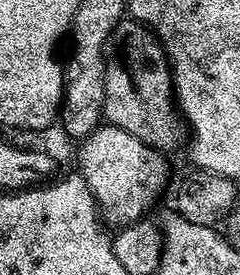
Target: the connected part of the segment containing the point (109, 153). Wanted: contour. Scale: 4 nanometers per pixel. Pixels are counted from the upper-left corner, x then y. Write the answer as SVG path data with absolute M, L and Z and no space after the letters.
M108 123L97 126L79 146L76 170L95 196L103 221L114 228L141 221L168 180L167 157L125 129Z

